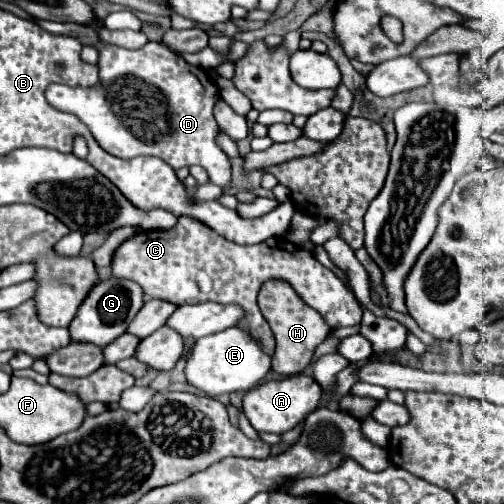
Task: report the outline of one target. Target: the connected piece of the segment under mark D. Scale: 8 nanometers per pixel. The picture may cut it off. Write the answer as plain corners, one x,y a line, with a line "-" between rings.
34,18
34,22
56,36
76,38
82,46
94,46
98,50
100,82
90,86
94,90
70,88
64,84
48,86
46,100
56,110
78,116
88,126
94,140
112,156
158,156
174,170
198,164
206,168
214,184
222,190
230,188
232,166
230,158
216,144
218,124
212,116
212,108
220,100
220,90
206,70
188,64
182,56
160,46
158,42
148,42
138,50
128,50
102,42
98,32
90,26
38,18

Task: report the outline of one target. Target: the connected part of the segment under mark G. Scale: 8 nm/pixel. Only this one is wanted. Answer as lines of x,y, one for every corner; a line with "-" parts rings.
114,276
108,280
100,280
96,282
96,286
92,286
88,298
84,298
80,310
76,312
76,318
70,322
72,340
92,342
104,348
128,330
128,322
132,322
132,318
140,312
142,306
144,306
144,290
136,282

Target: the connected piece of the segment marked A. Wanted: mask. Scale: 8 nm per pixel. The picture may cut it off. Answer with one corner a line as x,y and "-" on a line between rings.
294,374
294,376
282,378
282,380
264,382
256,388
248,390
244,396
242,410
258,432
284,434
284,432
292,430
294,426
298,426
312,410
318,408
320,396
322,396
322,388
320,388
320,384
316,384
316,380
312,376

